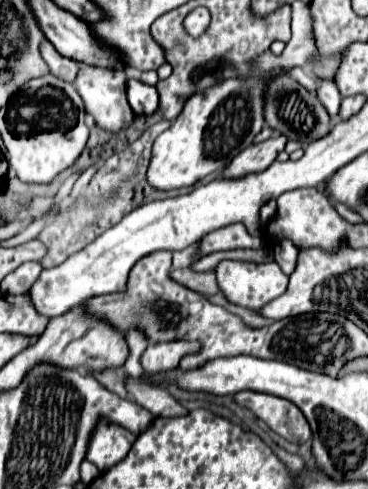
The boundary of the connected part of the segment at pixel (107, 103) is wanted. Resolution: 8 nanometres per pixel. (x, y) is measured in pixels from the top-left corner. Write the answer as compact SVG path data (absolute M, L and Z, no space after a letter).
M80 65L80 73L74 81L74 87L78 89L84 105L86 105L86 113L94 119L94 123L108 131L108 133L120 133L122 129L128 129L134 123L134 111L128 105L128 97L126 97L126 73L122 71L110 71L110 69L100 69L100 67L90 67L90 65Z

